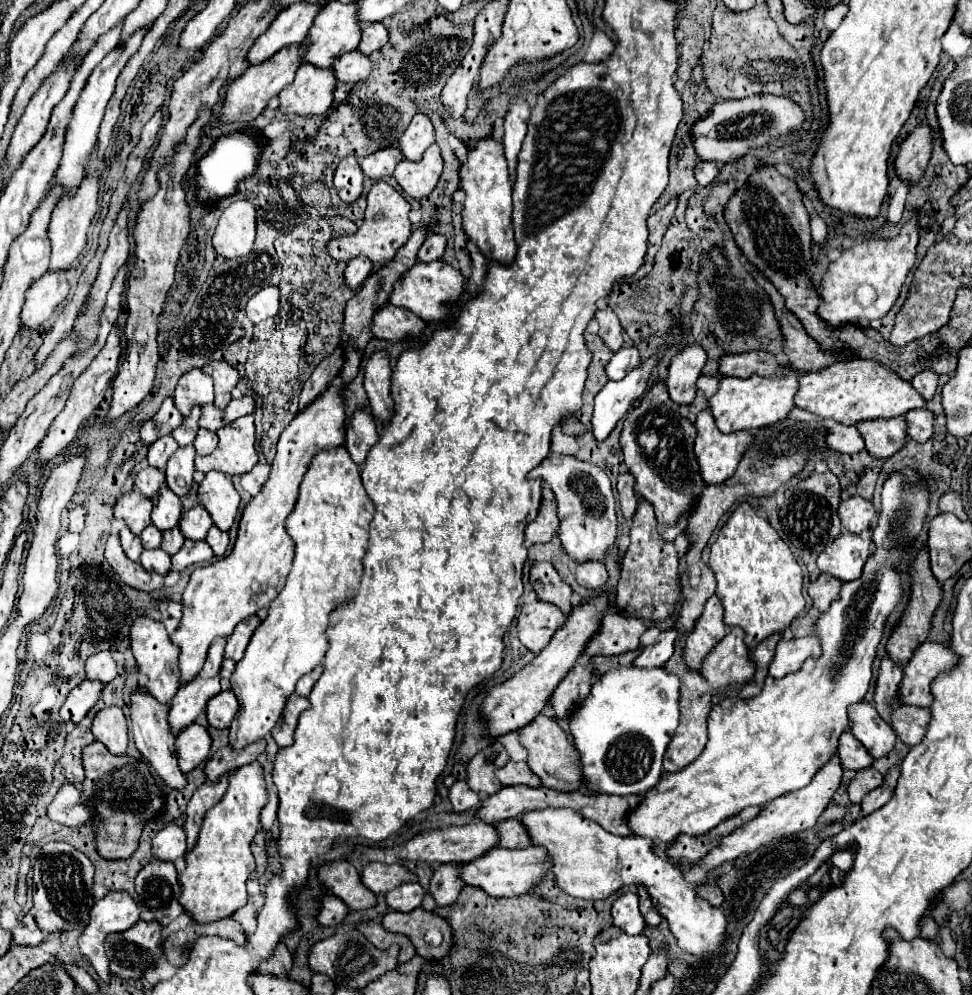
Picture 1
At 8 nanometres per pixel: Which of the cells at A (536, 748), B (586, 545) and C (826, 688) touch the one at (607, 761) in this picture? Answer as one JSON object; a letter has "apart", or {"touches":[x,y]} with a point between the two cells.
{"A":{"touches":[578,760]},"B":"apart","C":{"touches":[655,784]}}

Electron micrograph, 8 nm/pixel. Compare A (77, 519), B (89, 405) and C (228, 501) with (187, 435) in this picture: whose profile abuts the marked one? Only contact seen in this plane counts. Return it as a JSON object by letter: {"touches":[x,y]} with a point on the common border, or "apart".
{"A":"apart","B":"apart","C":"apart"}

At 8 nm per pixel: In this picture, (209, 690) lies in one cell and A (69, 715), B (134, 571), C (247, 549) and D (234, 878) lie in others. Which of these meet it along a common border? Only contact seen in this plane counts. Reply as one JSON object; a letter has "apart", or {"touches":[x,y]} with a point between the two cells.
{"A":"apart","B":"apart","C":{"touches":[204,661]},"D":"apart"}

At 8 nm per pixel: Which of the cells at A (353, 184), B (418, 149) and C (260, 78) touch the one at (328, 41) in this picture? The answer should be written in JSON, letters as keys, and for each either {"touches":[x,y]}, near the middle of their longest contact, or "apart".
{"A":"apart","B":"apart","C":{"touches":[301,54]}}

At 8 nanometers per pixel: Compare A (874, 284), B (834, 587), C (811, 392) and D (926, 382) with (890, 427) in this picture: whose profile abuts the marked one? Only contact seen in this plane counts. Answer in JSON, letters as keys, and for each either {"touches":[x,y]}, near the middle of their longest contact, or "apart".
{"A":"apart","B":"apart","C":{"touches":[879,418]},"D":"apart"}

